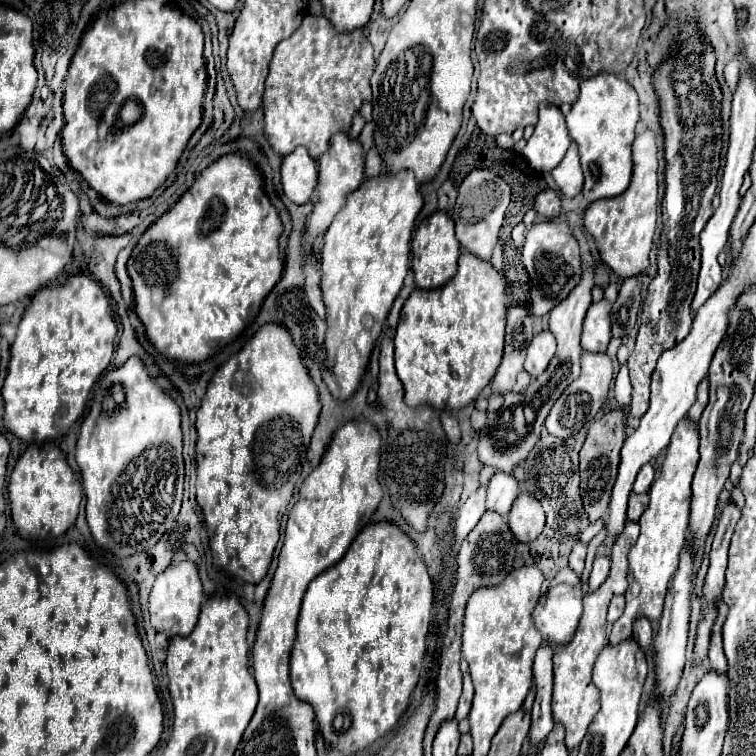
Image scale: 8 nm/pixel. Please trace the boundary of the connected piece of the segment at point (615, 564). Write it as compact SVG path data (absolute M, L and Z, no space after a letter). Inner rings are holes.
M627 521L625 531L619 535L619 541L613 543L613 553L611 553L611 573L603 587L599 587L595 593L587 593L583 597L583 615L579 619L579 627L571 639L571 645L567 649L559 649L555 653L555 685L553 685L553 701L551 701L551 711L553 711L553 721L561 723L565 727L565 747L567 751L575 751L581 743L581 739L587 733L587 727L591 725L595 713L599 711L599 693L591 681L591 671L593 665L599 657L599 653L607 645L607 635L605 635L605 615L607 615L607 605L615 595L623 595L627 591L627 553L635 545L639 537L639 525L633 521Z

